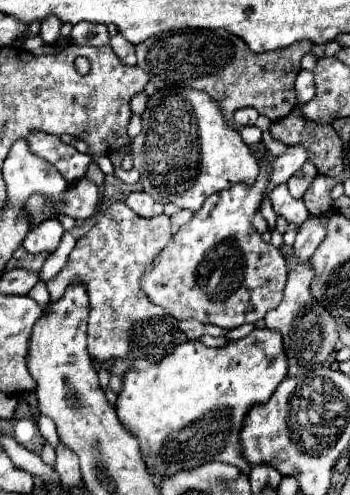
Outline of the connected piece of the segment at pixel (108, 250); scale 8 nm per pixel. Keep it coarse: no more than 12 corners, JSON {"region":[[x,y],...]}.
{"region":[[107,206],[47,280],[87,284],[87,350],[125,358],[129,330],[165,314],[139,288],[171,240],[167,214]]}

